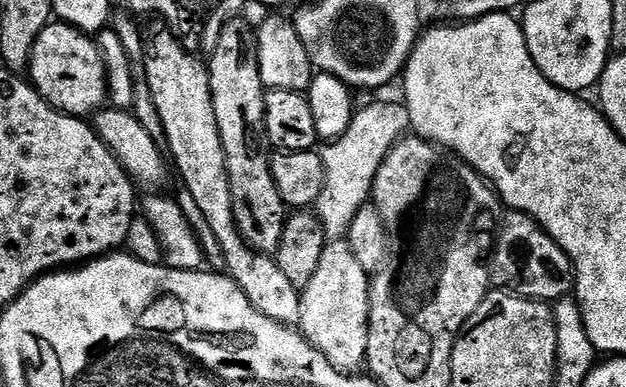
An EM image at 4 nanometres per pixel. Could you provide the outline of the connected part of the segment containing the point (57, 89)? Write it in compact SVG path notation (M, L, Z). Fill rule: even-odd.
M50 22L34 44L31 83L47 103L70 116L88 117L106 103L109 76L105 73L105 60L93 40L96 39L92 35L70 24Z

